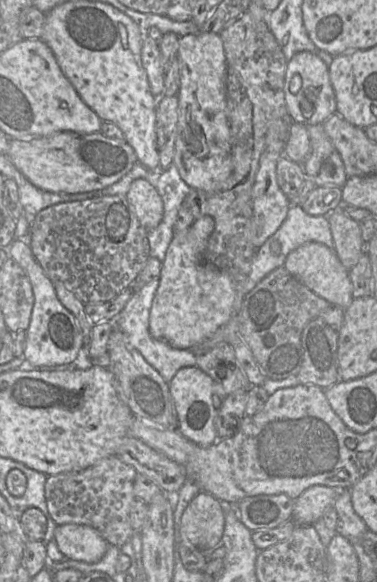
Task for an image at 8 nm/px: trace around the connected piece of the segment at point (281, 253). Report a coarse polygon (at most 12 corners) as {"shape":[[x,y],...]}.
{"shape":[[290,205],[257,249],[244,294],[307,242],[334,249],[328,218]]}

